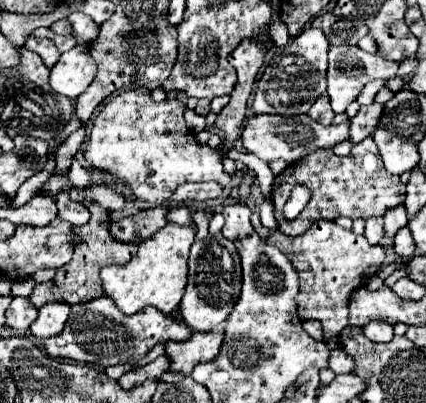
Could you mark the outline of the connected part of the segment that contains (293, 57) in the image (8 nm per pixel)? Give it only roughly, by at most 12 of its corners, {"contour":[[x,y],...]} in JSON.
{"contour":[[307,27],[275,51],[253,113],[301,115],[325,93],[329,43]]}

